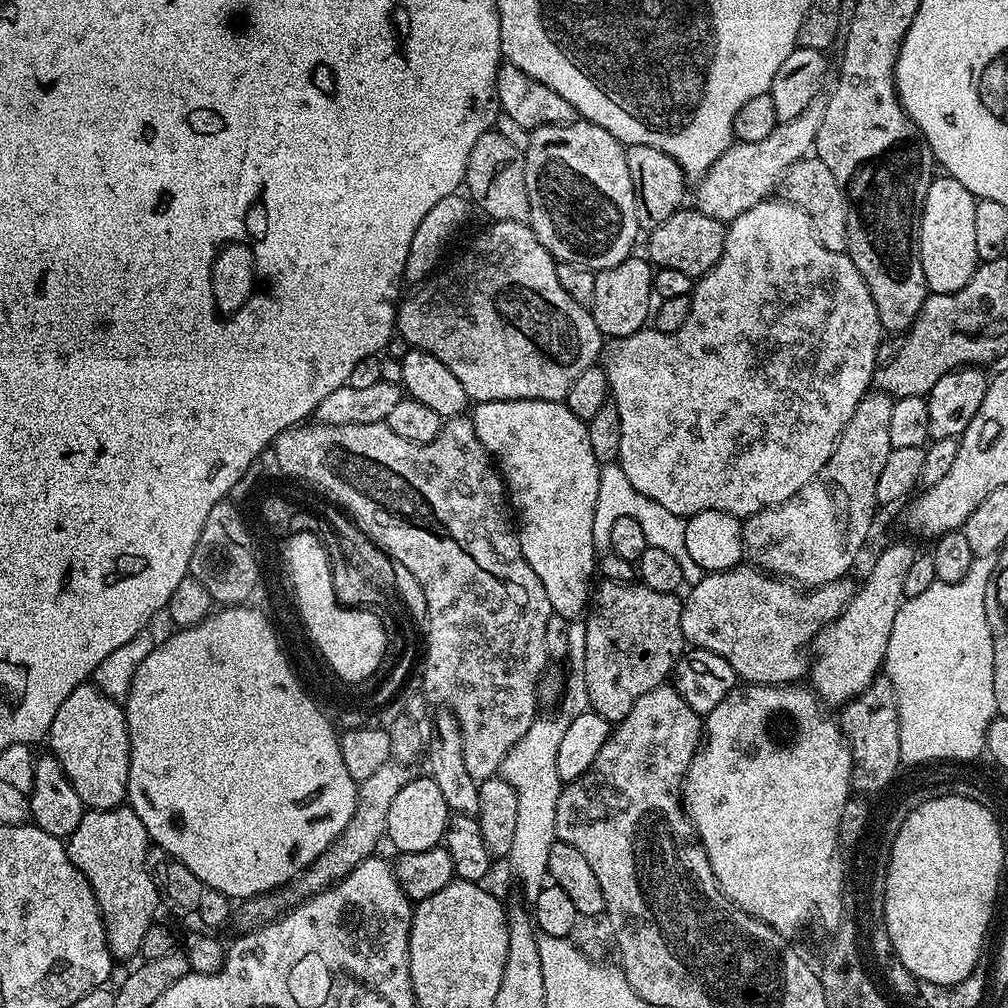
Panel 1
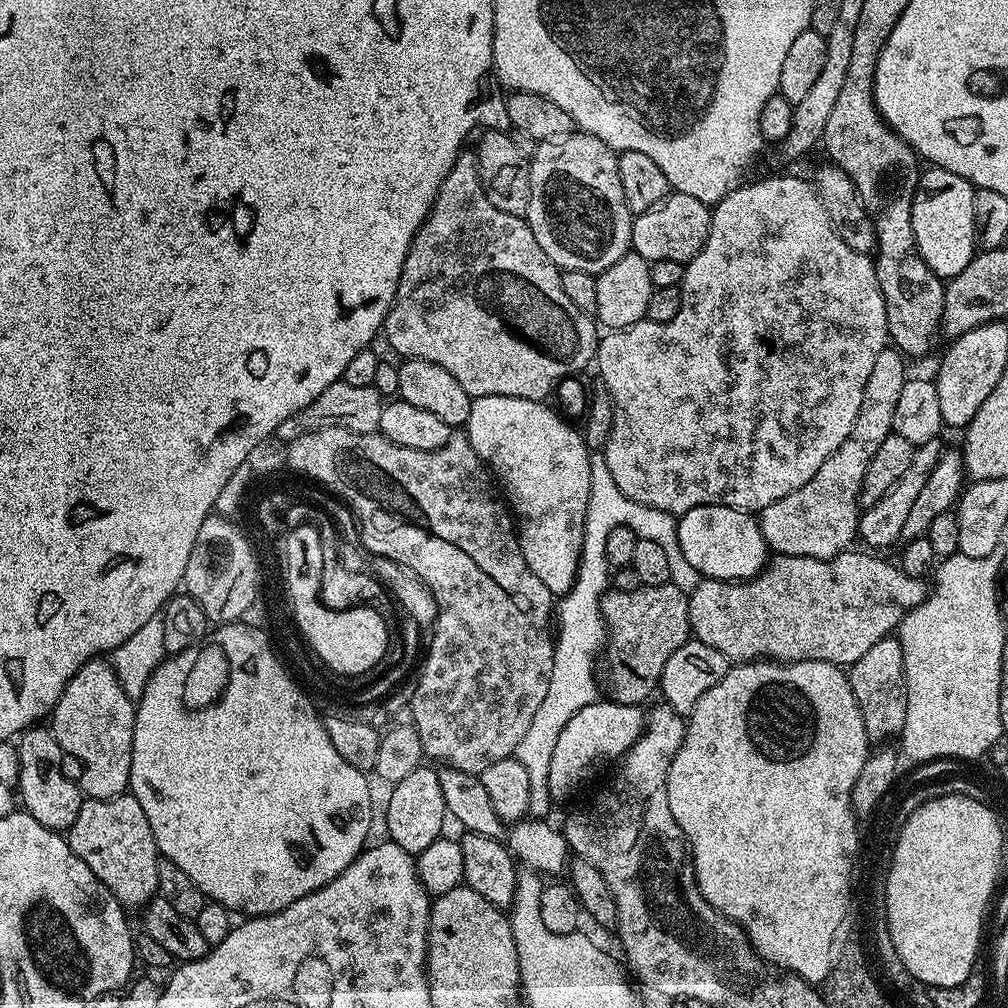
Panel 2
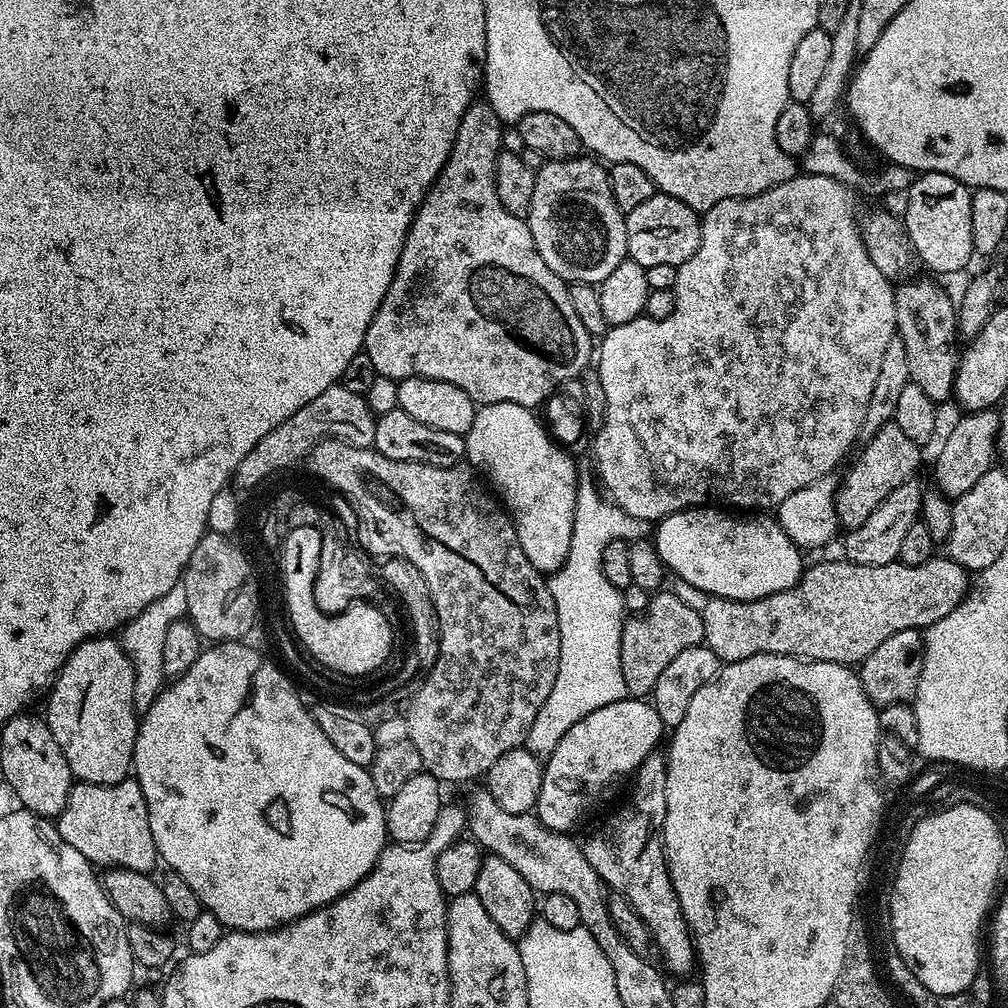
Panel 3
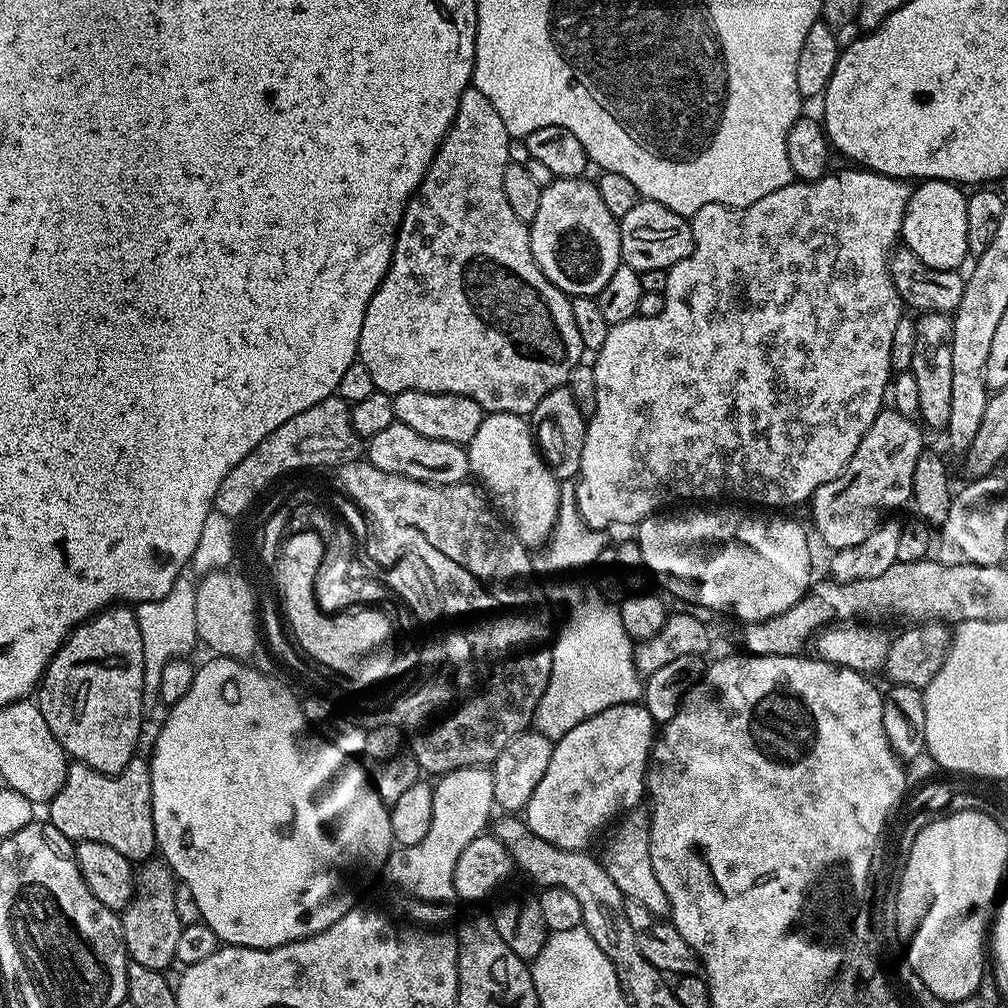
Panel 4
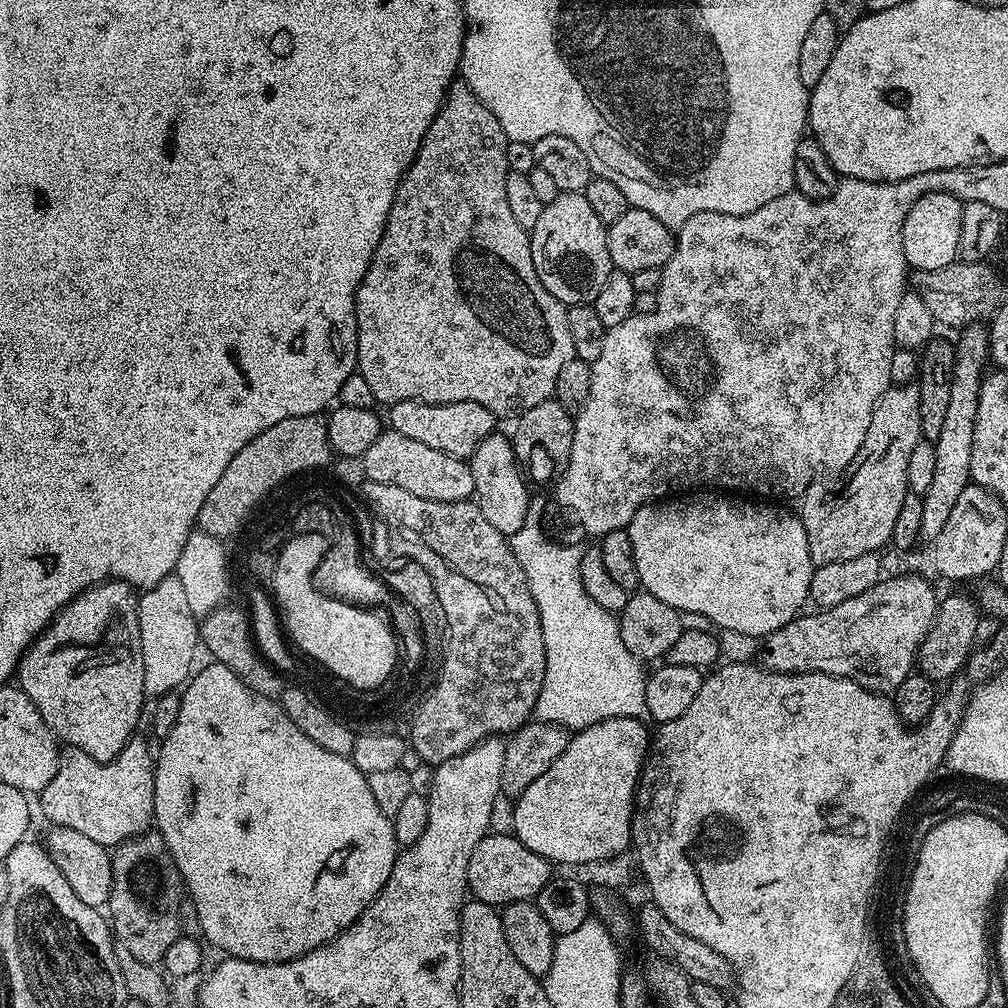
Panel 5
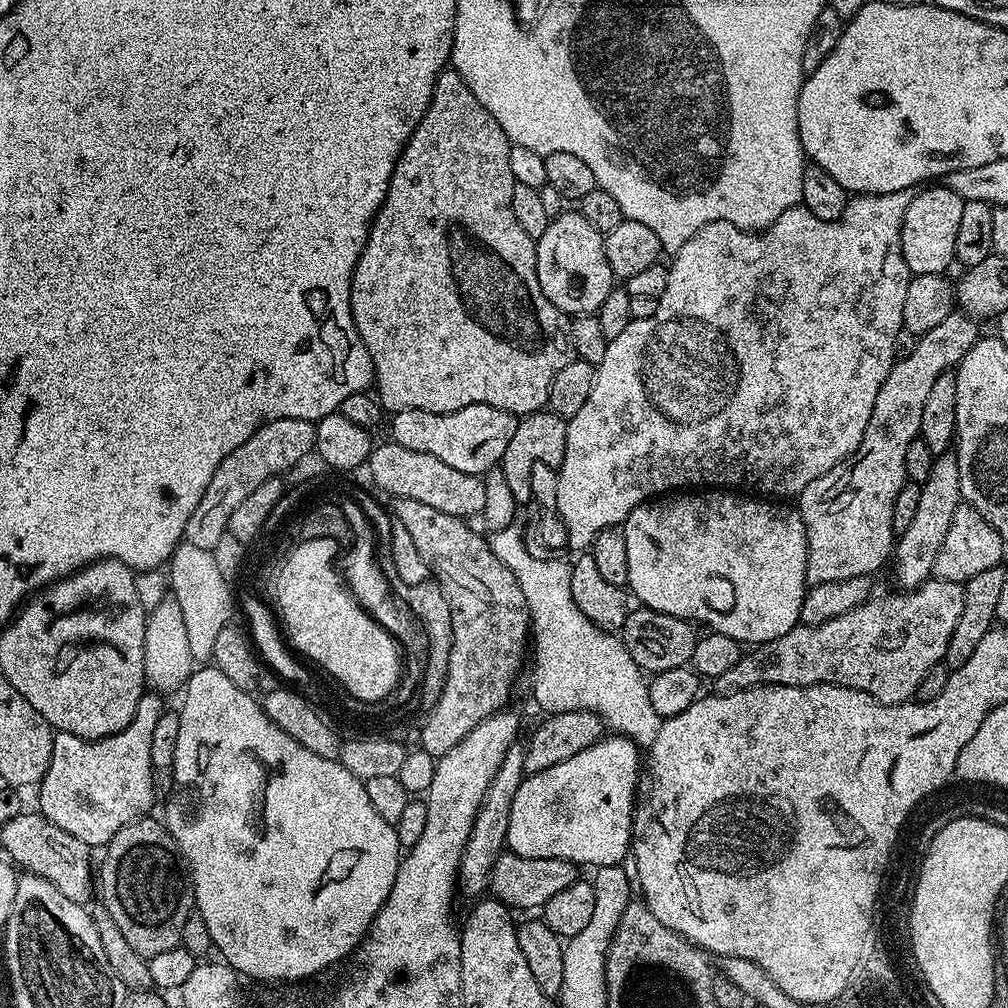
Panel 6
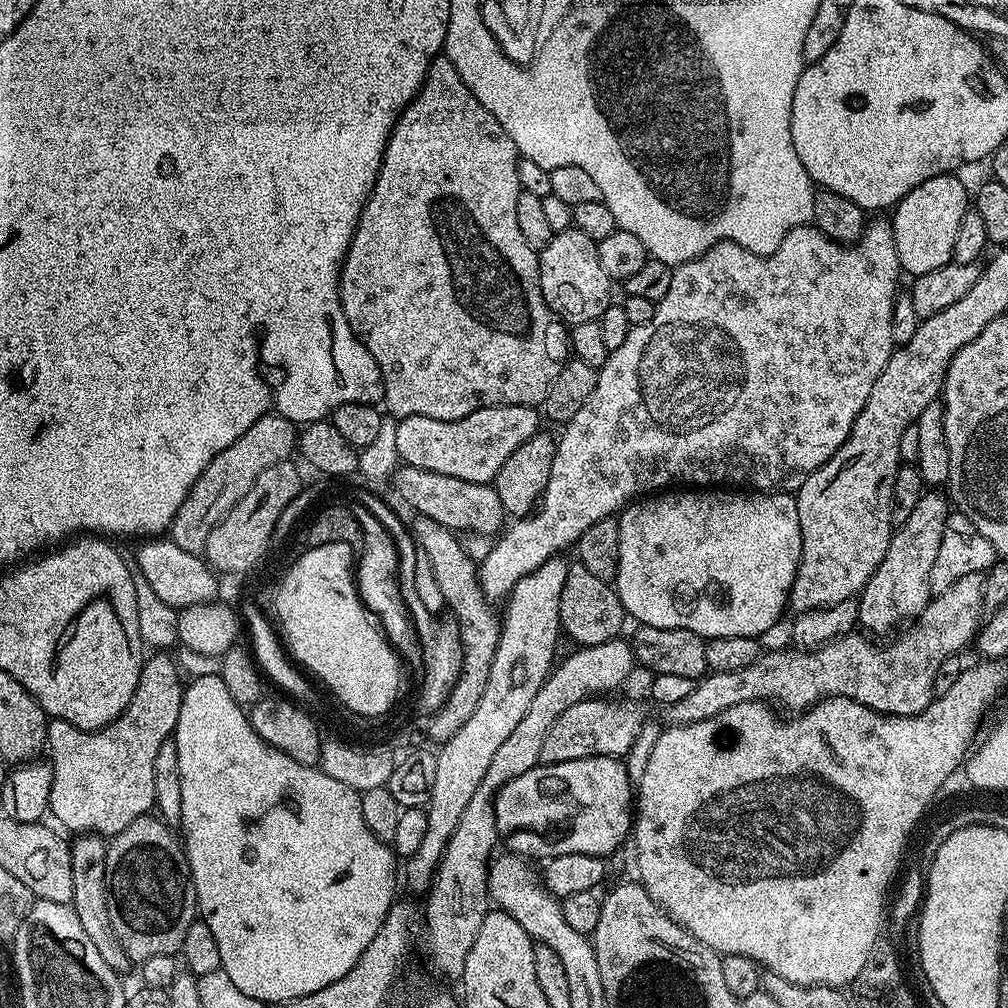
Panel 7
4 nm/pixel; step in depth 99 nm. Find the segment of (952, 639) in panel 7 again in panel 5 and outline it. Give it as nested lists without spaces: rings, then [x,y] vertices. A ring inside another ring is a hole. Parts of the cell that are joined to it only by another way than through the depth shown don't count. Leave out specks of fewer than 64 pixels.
[[[892,576],[889,580],[888,577],[881,578],[858,598],[850,598],[850,602],[812,610],[809,616],[801,614],[777,632],[771,632],[763,641],[764,649],[758,660],[772,672],[821,672],[853,680],[871,692],[892,694],[917,667],[920,647],[936,621],[937,609],[938,595],[930,581],[920,576]]]

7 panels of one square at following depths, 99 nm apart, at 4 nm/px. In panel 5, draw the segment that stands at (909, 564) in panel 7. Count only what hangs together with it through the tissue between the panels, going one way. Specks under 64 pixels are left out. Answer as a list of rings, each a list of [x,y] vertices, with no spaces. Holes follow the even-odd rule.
[[[979,323],[970,324],[959,333],[960,341],[957,339],[954,344],[956,357],[954,374],[950,382],[950,406],[946,410],[942,434],[938,434],[938,438],[934,441],[936,446],[934,479],[922,502],[920,539],[924,542],[934,541],[938,538],[938,534],[942,534],[946,522],[950,519],[950,513],[954,510],[954,505],[962,495],[962,490],[966,490],[972,478],[970,454],[974,450],[974,418],[978,414],[980,386],[990,364],[989,335],[987,327]]]

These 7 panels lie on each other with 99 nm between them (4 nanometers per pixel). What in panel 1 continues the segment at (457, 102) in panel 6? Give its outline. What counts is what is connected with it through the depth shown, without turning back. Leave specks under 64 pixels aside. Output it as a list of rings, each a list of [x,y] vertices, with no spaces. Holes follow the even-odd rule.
[[[497,220],[472,244],[472,249],[465,256],[460,256],[449,268],[441,267],[439,271],[423,281],[412,293],[405,295],[401,299],[396,309],[396,327],[398,336],[405,340],[405,345],[413,348],[420,348],[423,352],[434,354],[438,362],[443,362],[446,367],[453,372],[454,378],[462,382],[462,390],[466,390],[469,401],[472,402],[494,402],[495,400],[559,400],[563,401],[567,397],[570,386],[574,386],[578,374],[582,374],[586,369],[593,367],[600,356],[600,343],[602,337],[598,326],[594,322],[591,311],[585,305],[574,302],[566,290],[562,290],[558,282],[556,273],[556,261],[538,242],[534,234],[532,225],[519,220],[510,222],[509,220]]]

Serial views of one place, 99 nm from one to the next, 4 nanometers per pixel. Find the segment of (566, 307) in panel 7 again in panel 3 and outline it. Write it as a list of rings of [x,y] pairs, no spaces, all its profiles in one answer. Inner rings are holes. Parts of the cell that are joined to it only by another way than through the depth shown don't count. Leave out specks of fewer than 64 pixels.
[[[581,154],[570,160],[547,161],[539,165],[535,173],[534,198],[526,219],[534,246],[538,246],[538,254],[542,254],[542,262],[546,262],[546,266],[566,282],[600,285],[606,274],[610,274],[610,270],[614,270],[614,266],[621,264],[628,255],[625,213],[620,211],[618,202],[614,202],[608,168],[599,159]]]

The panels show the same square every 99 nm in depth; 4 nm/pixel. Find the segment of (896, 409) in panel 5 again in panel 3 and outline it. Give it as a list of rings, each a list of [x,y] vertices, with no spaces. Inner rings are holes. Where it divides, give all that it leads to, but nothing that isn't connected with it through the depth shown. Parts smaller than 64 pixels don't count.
[[[895,422],[882,426],[882,430],[867,437],[865,444],[868,445],[861,450],[860,457],[852,465],[850,465],[851,463],[847,465],[848,473],[845,474],[844,480],[842,476],[836,490],[836,519],[839,527],[844,530],[862,526],[862,522],[866,518],[870,518],[870,514],[874,514],[874,510],[878,510],[882,498],[886,498],[886,494],[890,494],[890,490],[898,490],[898,486],[902,486],[902,482],[913,479],[917,475],[916,467],[920,464],[921,445],[906,438],[904,431],[898,430]]]

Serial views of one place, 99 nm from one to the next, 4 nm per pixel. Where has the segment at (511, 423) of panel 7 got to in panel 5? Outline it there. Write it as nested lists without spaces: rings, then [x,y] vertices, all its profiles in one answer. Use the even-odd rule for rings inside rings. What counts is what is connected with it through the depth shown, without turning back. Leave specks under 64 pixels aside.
[[[407,400],[391,405],[387,412],[386,424],[391,431],[422,442],[434,450],[442,450],[442,454],[450,454],[459,460],[468,460],[474,454],[474,450],[478,450],[482,441],[497,431],[498,424],[497,416],[486,410],[486,406],[478,406],[478,402],[431,404]]]

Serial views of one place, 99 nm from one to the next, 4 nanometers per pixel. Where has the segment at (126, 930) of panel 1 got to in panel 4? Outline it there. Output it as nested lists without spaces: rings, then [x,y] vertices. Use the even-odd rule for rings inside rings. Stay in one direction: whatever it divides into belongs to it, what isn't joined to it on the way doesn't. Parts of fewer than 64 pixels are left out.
[[[133,758],[117,776],[107,776],[85,764],[69,763],[62,790],[47,805],[47,819],[73,842],[93,840],[118,850],[127,860],[143,862],[157,851],[152,813],[152,783],[147,759]]]

